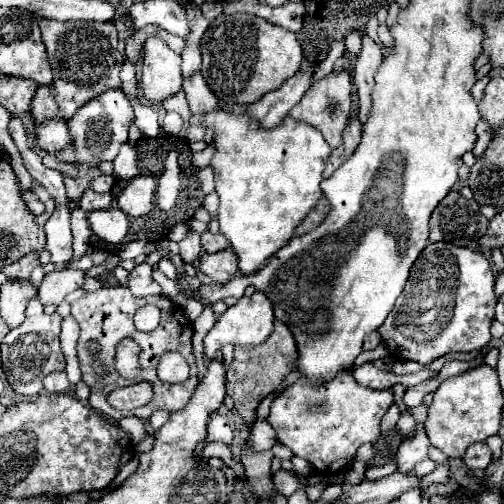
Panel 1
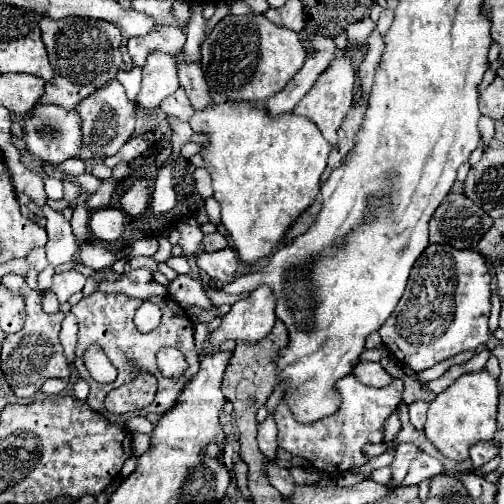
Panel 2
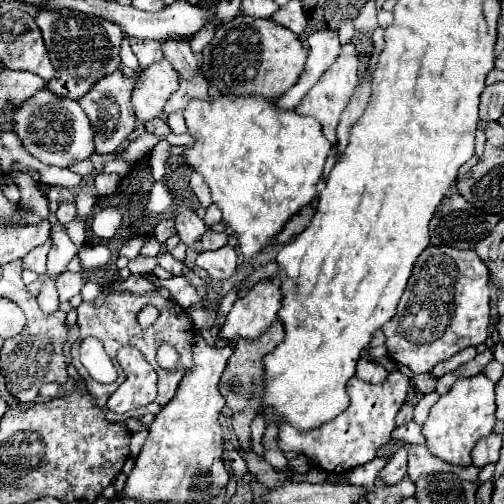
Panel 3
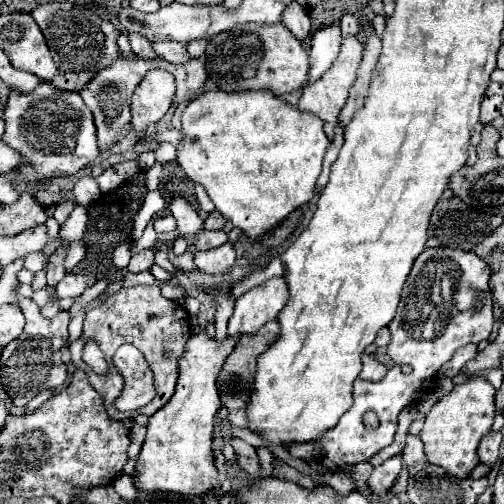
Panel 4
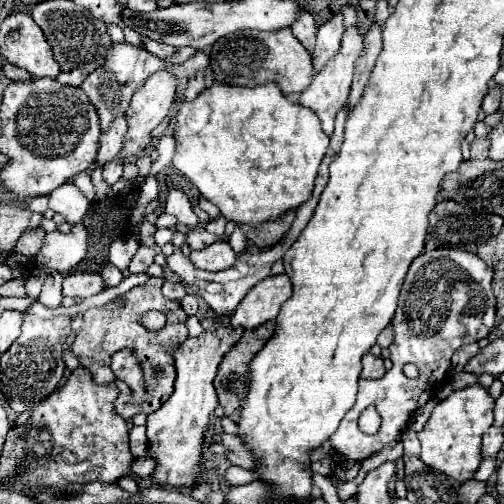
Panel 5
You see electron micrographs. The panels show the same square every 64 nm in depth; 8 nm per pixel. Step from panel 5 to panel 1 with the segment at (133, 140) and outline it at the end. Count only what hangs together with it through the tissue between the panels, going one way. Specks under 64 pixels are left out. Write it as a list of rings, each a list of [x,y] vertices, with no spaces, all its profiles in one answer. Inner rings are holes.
[[[148,38],[142,60],[142,100],[160,104],[164,98],[176,94],[182,86],[180,56],[172,52],[164,40]],[[86,190],[84,196],[80,198],[80,208],[86,210],[86,212],[94,212],[94,210],[110,208],[110,202],[112,202],[112,194],[110,194],[110,192],[98,194],[98,192],[90,192],[90,190]]]

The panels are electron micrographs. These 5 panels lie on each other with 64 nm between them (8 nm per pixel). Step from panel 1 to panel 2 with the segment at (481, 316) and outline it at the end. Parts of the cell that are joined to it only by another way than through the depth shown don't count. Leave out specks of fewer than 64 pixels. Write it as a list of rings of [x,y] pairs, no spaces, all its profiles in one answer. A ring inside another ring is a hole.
[[[430,244],[420,254],[420,260],[416,260],[396,310],[380,328],[380,336],[392,358],[414,372],[422,372],[454,354],[486,344],[490,334],[490,280],[488,262],[478,252]]]

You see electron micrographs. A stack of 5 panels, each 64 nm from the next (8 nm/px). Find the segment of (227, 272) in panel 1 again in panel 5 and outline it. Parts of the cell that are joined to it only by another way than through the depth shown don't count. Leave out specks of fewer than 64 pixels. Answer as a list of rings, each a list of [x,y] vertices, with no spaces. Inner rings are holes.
[[[218,240],[216,244],[210,244],[204,250],[190,252],[190,260],[200,270],[220,272],[220,270],[226,270],[234,264],[236,254],[234,254],[234,250],[230,248],[230,244],[226,240]]]

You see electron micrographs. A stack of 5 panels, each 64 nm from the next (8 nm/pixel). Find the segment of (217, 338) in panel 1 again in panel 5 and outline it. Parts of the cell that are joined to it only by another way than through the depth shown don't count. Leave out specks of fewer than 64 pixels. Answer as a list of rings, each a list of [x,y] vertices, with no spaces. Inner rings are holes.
[[[286,274],[268,276],[256,284],[246,298],[238,304],[230,324],[234,328],[242,326],[246,330],[256,328],[268,320],[274,320],[280,312],[280,306],[292,296],[292,282]]]

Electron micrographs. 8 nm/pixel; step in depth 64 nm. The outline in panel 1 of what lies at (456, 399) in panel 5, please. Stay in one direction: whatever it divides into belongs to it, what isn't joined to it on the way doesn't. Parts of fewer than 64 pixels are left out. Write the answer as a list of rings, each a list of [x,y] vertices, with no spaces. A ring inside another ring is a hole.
[[[482,364],[440,384],[440,388],[434,392],[434,402],[428,408],[426,434],[432,446],[442,450],[446,456],[460,458],[464,456],[470,444],[482,442],[488,436],[498,434],[500,414],[502,414],[502,392],[498,376],[490,366]]]

